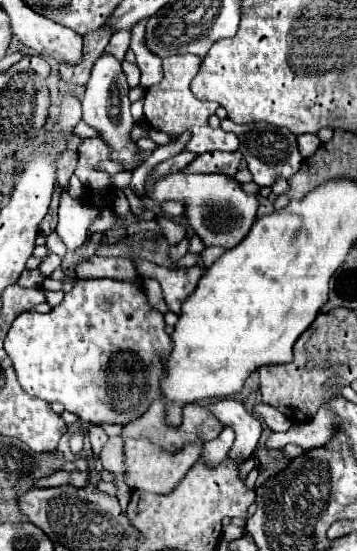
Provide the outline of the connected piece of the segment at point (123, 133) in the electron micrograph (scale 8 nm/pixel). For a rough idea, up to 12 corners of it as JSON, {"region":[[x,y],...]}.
{"region":[[105,52],[93,64],[83,120],[135,170],[127,78]]}

